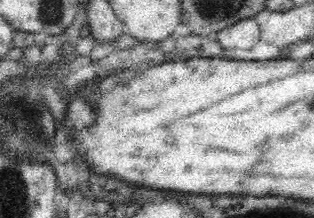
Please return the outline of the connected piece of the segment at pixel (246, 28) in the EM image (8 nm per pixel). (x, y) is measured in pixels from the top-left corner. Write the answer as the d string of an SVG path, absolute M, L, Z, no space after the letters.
M247 18L216 33L216 39L223 50L251 50L260 41L260 28L257 21Z

